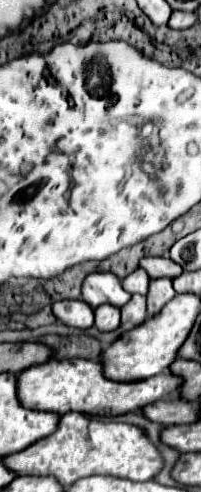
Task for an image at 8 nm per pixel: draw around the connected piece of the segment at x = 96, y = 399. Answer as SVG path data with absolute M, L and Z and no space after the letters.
M63 359L63 361L47 361L35 367L29 367L27 371L17 373L19 375L19 401L27 409L37 411L51 411L57 415L75 411L83 415L123 415L129 411L137 411L149 403L159 401L167 393L175 393L179 389L181 379L169 371L163 375L155 375L151 379L141 381L129 381L129 383L117 383L103 377L101 363L87 361L87 359Z

